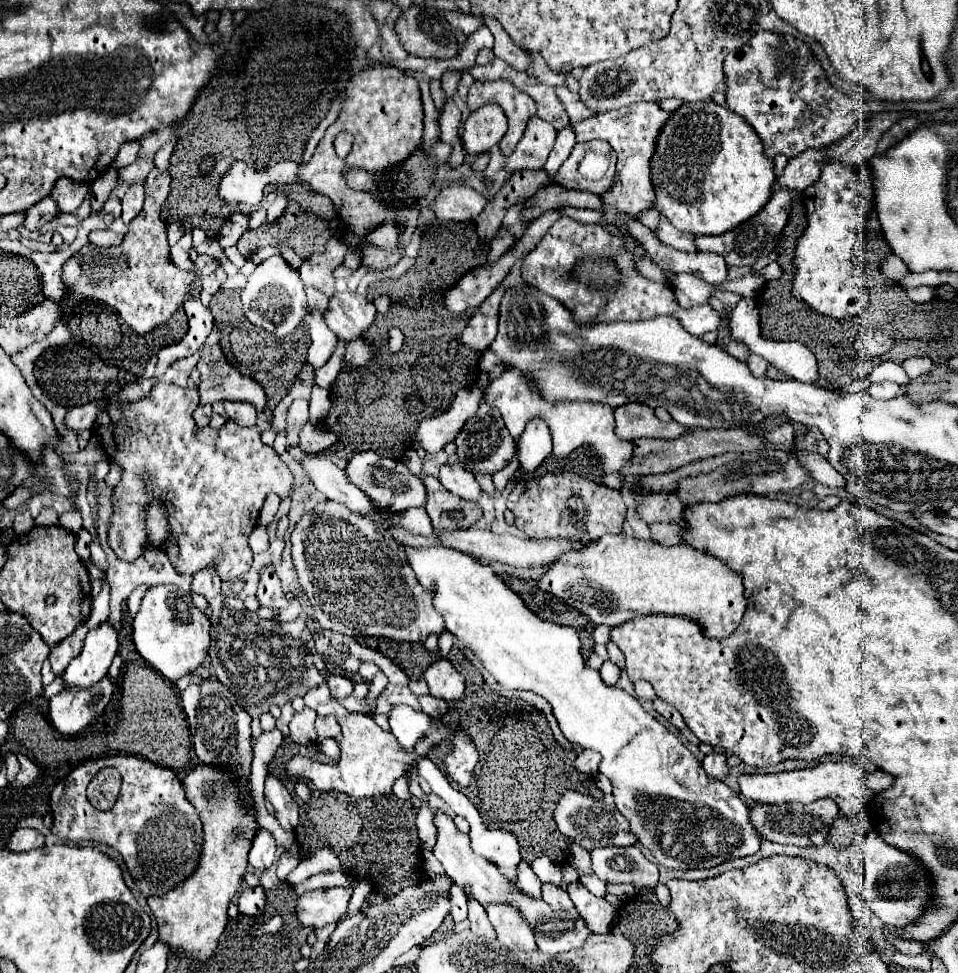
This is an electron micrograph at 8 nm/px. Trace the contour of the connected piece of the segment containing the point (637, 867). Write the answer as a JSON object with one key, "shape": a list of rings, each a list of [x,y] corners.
{"shape":[[[635,845],[593,849],[591,869],[607,883],[633,883],[637,893],[641,889],[655,889],[659,881],[659,867],[651,863]]]}

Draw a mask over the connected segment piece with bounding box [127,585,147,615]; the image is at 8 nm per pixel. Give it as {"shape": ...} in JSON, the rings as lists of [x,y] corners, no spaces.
{"shape":[[[147,585],[137,587],[137,589],[127,597],[127,611],[129,611],[131,615],[135,615],[135,613],[139,611],[139,603],[141,603],[141,597],[145,595],[145,591],[147,591]]]}

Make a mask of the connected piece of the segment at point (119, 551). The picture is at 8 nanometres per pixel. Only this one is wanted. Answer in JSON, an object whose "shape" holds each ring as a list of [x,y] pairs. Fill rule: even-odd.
{"shape":[[[111,383],[111,385],[105,385],[105,387],[107,387],[107,389],[103,391],[101,399],[95,401],[99,413],[97,413],[97,419],[95,419],[93,433],[97,435],[99,445],[101,445],[103,451],[107,453],[109,461],[115,463],[115,465],[119,465],[119,467],[123,469],[123,471],[121,471],[121,481],[117,483],[117,489],[113,489],[113,497],[111,497],[111,499],[113,499],[113,515],[111,515],[111,525],[109,525],[109,531],[107,531],[109,547],[115,551],[117,559],[123,559],[123,561],[129,561],[129,563],[131,563],[131,561],[135,561],[147,547],[153,547],[153,549],[163,551],[163,553],[169,557],[171,565],[177,569],[179,575],[195,575],[197,571],[203,571],[203,569],[207,569],[207,567],[215,567],[215,571],[217,571],[217,575],[221,577],[221,581],[233,581],[233,579],[237,579],[239,575],[247,573],[249,567],[251,567],[251,563],[253,563],[253,553],[251,553],[251,549],[249,549],[247,537],[249,537],[249,533],[253,531],[253,527],[257,525],[259,509],[263,507],[265,497],[267,497],[269,493],[277,493],[279,497],[291,493],[293,475],[291,475],[291,471],[285,467],[285,463],[279,459],[279,455],[275,453],[275,449],[261,443],[257,427],[241,427],[241,425],[233,423],[233,419],[227,419],[227,423],[225,423],[221,429],[211,429],[211,427],[203,427],[203,429],[201,429],[201,427],[197,427],[193,419],[193,413],[199,405],[197,389],[183,389],[183,387],[171,385],[171,383],[155,383],[153,389],[151,389],[151,393],[149,393],[147,397],[129,403],[129,401],[121,401],[121,399],[119,399],[119,391],[121,391],[121,387],[123,387],[121,383]],[[153,501],[161,501],[161,503],[165,505],[165,509],[167,509],[167,513],[169,513],[167,519],[169,519],[169,533],[171,533],[171,535],[169,535],[167,541],[163,541],[163,543],[159,543],[159,545],[153,545],[153,543],[149,541],[147,533],[145,533],[145,515],[147,515],[149,503],[153,503]]]}

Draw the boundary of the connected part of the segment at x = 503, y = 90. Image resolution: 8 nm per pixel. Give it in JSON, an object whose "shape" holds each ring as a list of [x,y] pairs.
{"shape":[[[497,79],[497,81],[487,81],[487,83],[475,81],[467,95],[467,107],[473,113],[485,103],[497,103],[505,111],[509,129],[503,141],[499,143],[499,147],[503,155],[511,155],[529,119],[535,115],[535,101],[507,79]]]}

